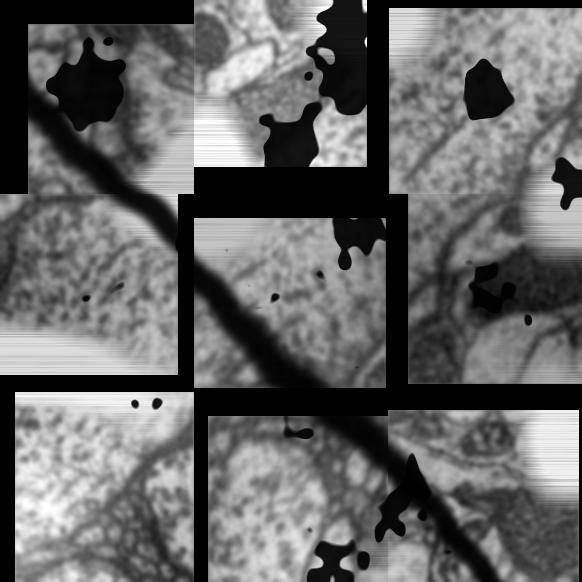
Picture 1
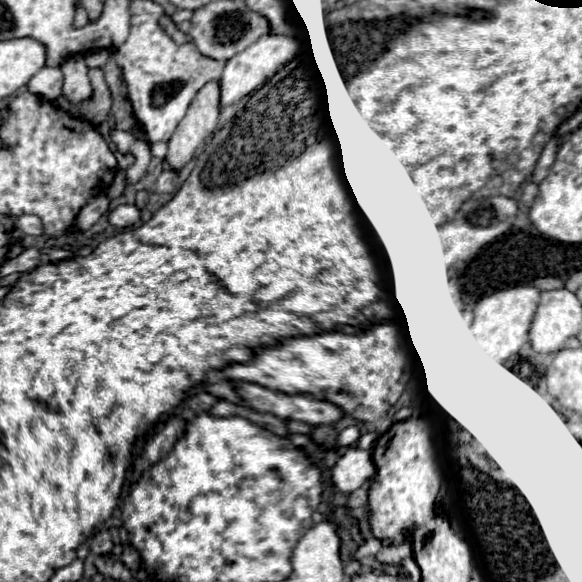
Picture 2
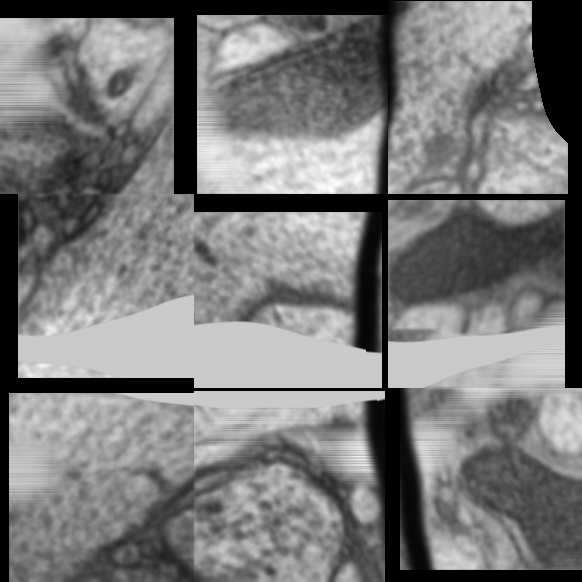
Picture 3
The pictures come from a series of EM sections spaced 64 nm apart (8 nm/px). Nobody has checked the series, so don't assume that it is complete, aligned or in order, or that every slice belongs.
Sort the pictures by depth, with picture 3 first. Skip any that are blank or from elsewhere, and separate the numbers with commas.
3, 2, 1

